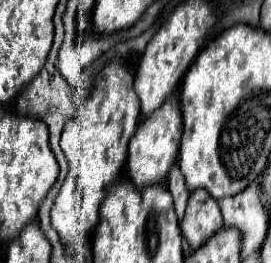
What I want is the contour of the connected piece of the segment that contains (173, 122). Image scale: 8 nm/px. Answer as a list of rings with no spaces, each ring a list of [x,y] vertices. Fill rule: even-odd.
[[[173,95],[167,97],[167,101],[155,109],[149,117],[141,121],[137,127],[131,143],[129,143],[129,155],[127,155],[127,171],[131,181],[141,187],[141,185],[153,185],[153,183],[163,183],[169,167],[177,159],[179,151],[179,141],[183,133],[183,115],[181,115],[181,101]]]

